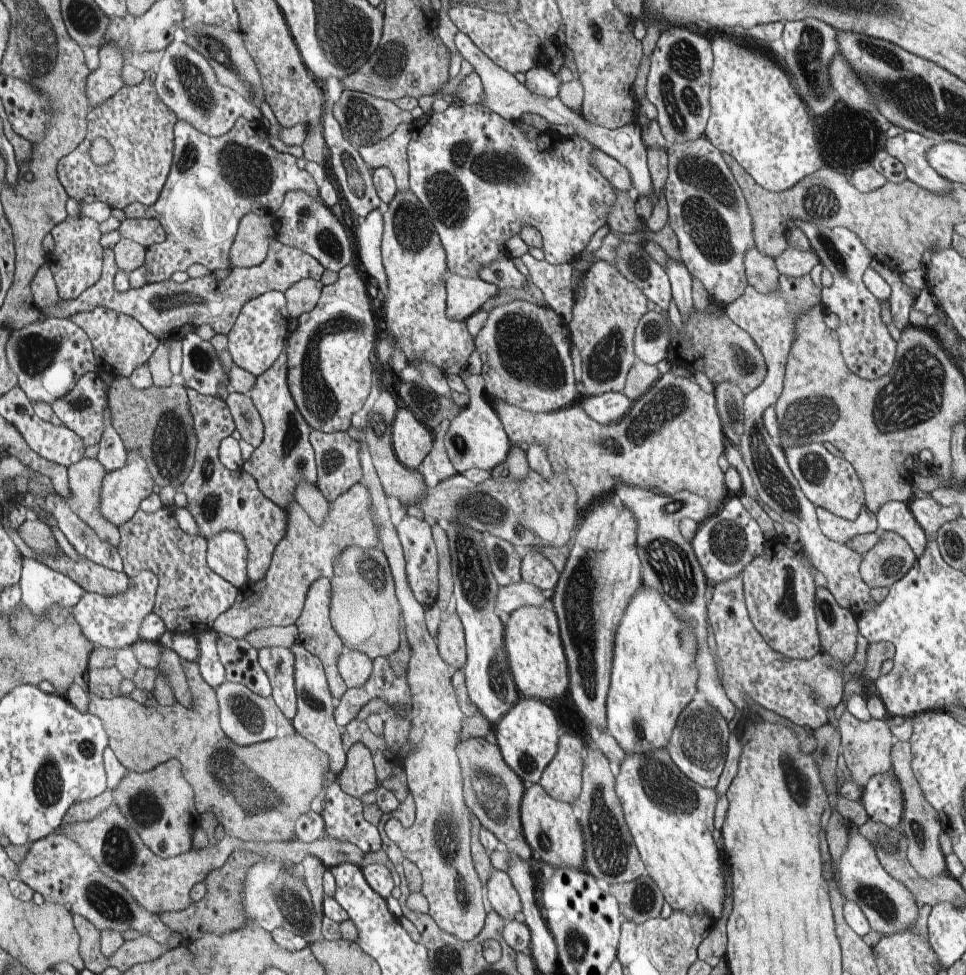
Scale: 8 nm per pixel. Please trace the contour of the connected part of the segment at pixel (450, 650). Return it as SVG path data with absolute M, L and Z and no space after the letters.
M445 612L438 630L438 649L446 664L454 670L463 670L467 662L465 632L456 612Z

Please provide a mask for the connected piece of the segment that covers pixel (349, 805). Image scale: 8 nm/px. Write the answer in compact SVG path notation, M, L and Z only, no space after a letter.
M336 778L326 780L320 813L324 836L350 842L364 853L381 850L380 832L366 821L363 806L364 802L341 790Z

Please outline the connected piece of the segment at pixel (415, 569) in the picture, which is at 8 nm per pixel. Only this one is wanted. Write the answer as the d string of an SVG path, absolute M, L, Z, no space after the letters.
M412 513L406 515L400 524L396 526L396 529L406 562L406 580L408 580L408 586L410 586L414 598L422 606L432 606L436 602L438 592L438 554L431 527L424 519Z

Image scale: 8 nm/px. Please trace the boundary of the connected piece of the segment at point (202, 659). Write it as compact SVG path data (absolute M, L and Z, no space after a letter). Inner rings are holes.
M214 630L205 631L196 636L201 650L197 663L204 681L216 689L225 682L225 669L218 656L216 646L217 634Z

